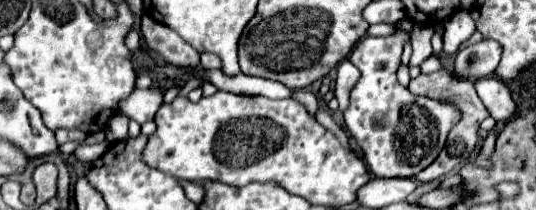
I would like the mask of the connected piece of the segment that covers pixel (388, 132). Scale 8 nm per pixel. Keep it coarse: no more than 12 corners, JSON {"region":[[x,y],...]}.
{"region":[[410,34],[364,36],[344,122],[380,178],[430,166],[462,118],[396,70]]}

